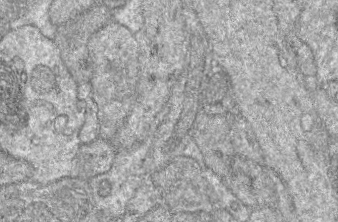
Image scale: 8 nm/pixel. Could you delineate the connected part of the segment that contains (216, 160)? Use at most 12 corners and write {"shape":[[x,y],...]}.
{"shape":[[200,111],[191,138],[205,164],[228,175],[231,114]]}

